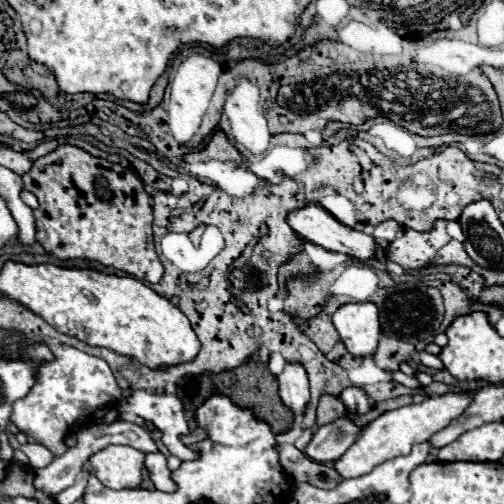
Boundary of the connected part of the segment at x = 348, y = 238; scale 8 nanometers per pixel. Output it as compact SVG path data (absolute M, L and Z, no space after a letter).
M312 203L304 205L302 209L290 211L290 213L286 215L286 223L288 223L288 225L296 231L296 235L300 235L304 241L310 241L310 243L314 243L314 245L320 245L320 247L324 247L324 249L328 249L328 251L346 253L346 255L350 255L350 257L356 257L358 261L366 261L368 257L376 255L376 251L382 249L382 245L380 245L374 237L370 237L370 235L366 235L366 233L360 233L360 231L356 231L356 229L346 227L344 223L340 223L338 219L334 219L326 209L322 209L322 207L318 207L318 205L312 205Z

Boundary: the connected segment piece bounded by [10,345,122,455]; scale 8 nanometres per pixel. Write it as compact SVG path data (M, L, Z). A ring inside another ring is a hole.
M48 347L56 355L56 359L40 365L38 383L24 399L16 401L10 421L28 435L28 441L42 443L54 455L60 455L66 449L66 445L62 443L64 437L74 431L76 425L90 423L92 409L114 407L116 401L122 397L122 391L104 359L88 355L74 347Z

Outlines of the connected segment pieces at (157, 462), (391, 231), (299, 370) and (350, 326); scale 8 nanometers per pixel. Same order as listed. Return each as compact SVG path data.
M160 451L146 453L144 465L146 465L146 469L150 473L150 479L152 479L156 489L160 489L160 491L172 491L172 489L176 489L174 481L170 479L170 469L166 467L166 457Z
M386 219L384 223L378 225L378 229L374 231L374 237L376 237L378 241L382 241L382 243L390 243L390 241L394 241L396 237L400 237L402 231L404 231L404 225L400 225L400 223L394 221L394 219Z
M286 361L284 371L278 375L278 387L280 387L280 397L284 405L288 405L296 415L302 415L310 399L304 365L296 361Z
M346 303L334 313L334 325L348 351L366 357L376 351L380 337L380 315L374 303Z

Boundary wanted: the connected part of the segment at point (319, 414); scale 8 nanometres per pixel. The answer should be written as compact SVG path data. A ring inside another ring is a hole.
M324 393L318 401L318 409L316 409L316 425L326 425L338 417L342 417L346 411L344 403L340 397L334 397L330 393Z

